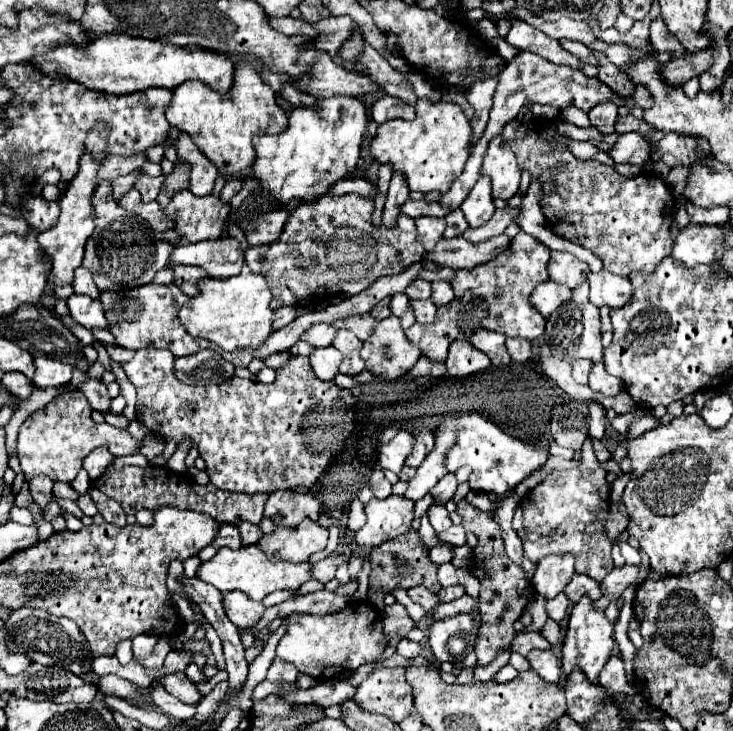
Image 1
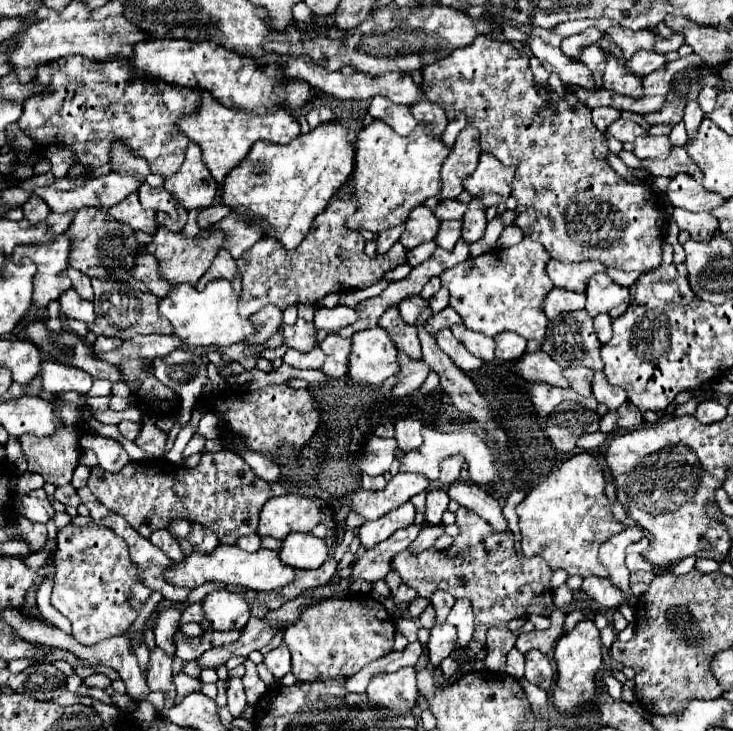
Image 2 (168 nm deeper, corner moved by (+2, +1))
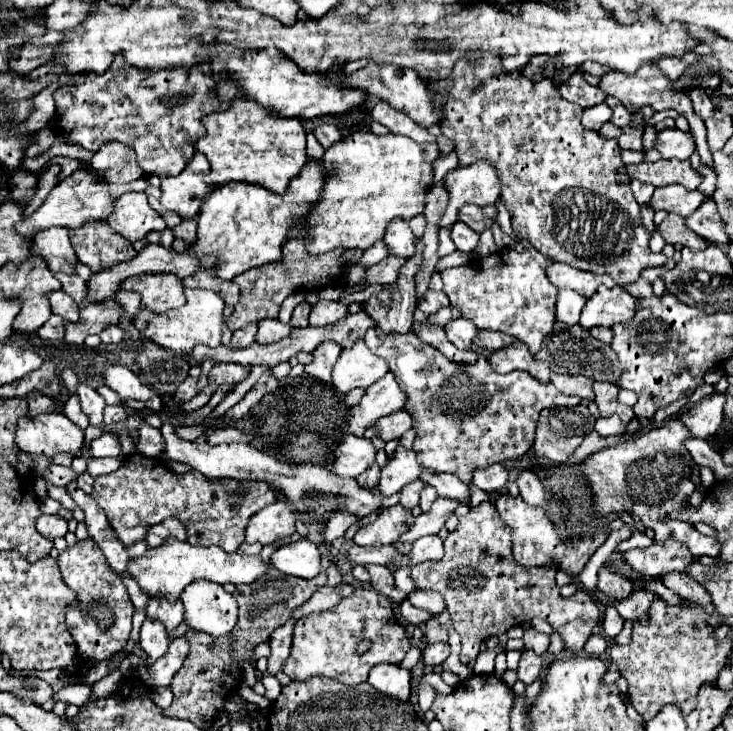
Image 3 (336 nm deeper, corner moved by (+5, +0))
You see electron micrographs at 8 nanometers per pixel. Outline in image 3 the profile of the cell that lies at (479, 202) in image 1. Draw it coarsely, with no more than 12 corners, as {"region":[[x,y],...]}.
{"region":[[456,222],[450,234],[460,252],[472,252],[480,234],[464,222]]}

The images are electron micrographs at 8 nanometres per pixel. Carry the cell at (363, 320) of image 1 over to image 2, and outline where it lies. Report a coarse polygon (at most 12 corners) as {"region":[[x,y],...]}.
{"region":[[343,305],[317,309],[317,329],[337,333],[357,321],[357,311]]}

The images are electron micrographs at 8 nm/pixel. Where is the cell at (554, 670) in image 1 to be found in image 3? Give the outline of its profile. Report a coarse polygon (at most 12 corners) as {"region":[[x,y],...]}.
{"region":[[524,650],[516,670],[518,680],[532,684],[542,672],[542,658]]}

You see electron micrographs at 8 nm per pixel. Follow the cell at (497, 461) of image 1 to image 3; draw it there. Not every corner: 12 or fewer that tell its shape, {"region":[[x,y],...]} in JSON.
{"region":[[398,446],[380,470],[378,490],[400,492],[420,478],[414,450]]}

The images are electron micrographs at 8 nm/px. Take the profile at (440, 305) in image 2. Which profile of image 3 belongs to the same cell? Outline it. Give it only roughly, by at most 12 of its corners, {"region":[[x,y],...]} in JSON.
{"region":[[432,290],[420,298],[418,308],[426,316],[448,306],[444,292]]}

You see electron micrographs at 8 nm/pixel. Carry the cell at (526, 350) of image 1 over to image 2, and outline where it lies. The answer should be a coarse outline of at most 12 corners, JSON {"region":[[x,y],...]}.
{"region":[[511,331],[495,335],[497,359],[513,361],[527,341]]}

